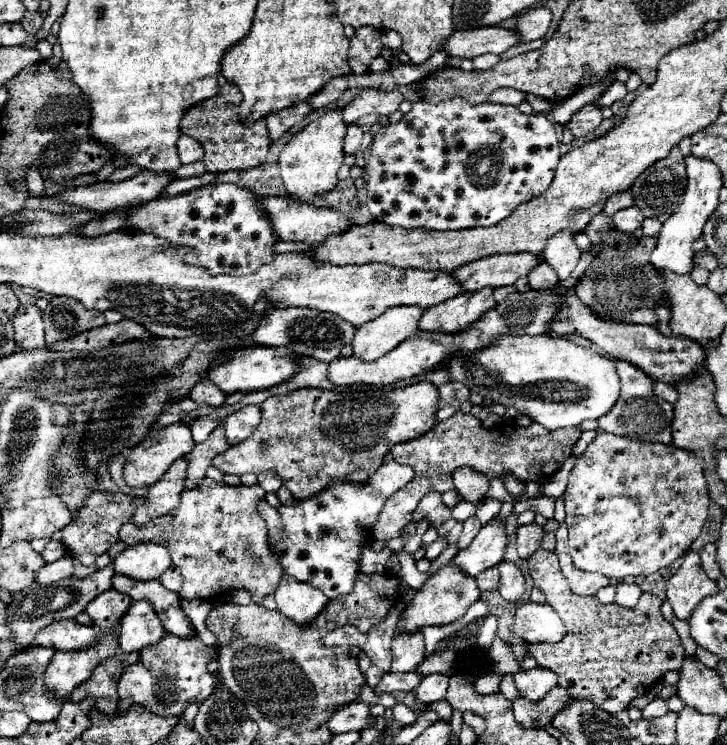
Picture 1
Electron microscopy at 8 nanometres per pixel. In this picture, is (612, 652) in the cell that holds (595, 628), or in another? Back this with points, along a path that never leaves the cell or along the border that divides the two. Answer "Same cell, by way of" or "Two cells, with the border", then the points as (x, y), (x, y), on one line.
Same cell, by way of (600, 647)

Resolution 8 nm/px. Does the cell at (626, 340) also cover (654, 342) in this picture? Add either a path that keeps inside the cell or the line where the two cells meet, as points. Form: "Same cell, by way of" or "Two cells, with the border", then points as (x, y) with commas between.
Same cell, by way of (645, 330)

